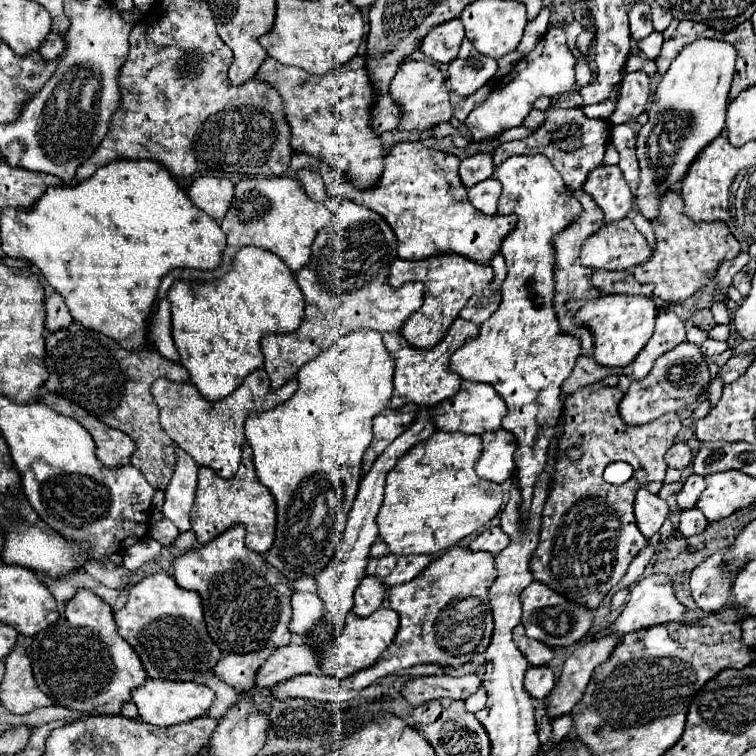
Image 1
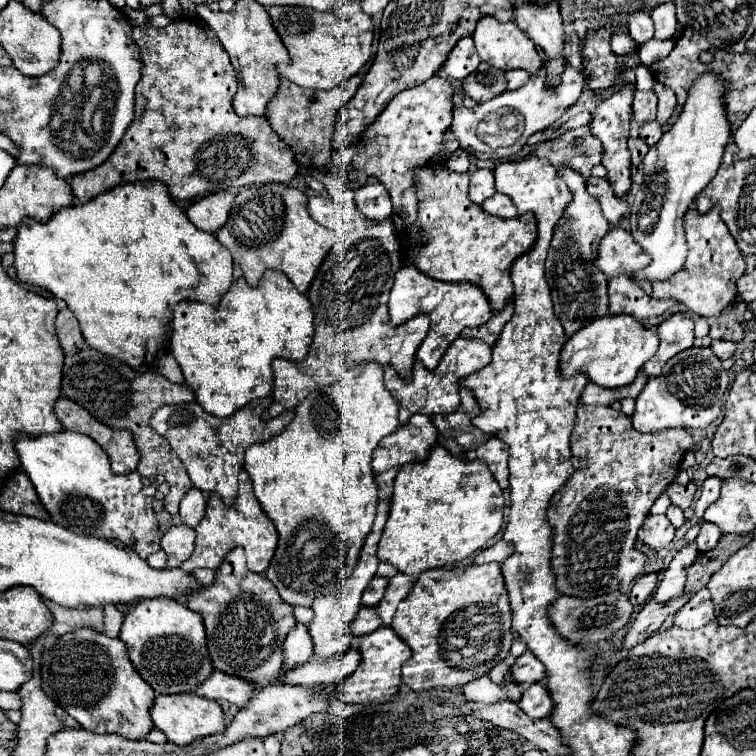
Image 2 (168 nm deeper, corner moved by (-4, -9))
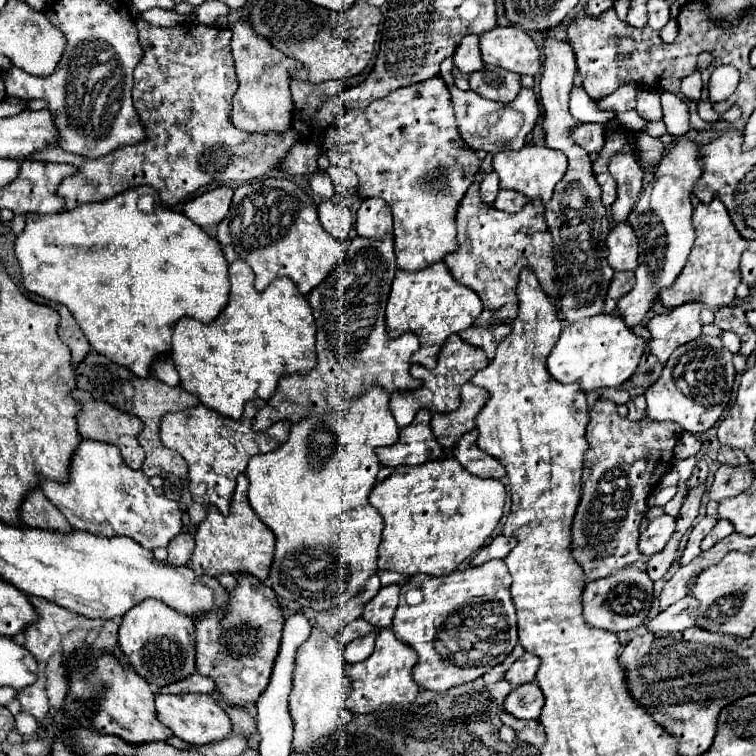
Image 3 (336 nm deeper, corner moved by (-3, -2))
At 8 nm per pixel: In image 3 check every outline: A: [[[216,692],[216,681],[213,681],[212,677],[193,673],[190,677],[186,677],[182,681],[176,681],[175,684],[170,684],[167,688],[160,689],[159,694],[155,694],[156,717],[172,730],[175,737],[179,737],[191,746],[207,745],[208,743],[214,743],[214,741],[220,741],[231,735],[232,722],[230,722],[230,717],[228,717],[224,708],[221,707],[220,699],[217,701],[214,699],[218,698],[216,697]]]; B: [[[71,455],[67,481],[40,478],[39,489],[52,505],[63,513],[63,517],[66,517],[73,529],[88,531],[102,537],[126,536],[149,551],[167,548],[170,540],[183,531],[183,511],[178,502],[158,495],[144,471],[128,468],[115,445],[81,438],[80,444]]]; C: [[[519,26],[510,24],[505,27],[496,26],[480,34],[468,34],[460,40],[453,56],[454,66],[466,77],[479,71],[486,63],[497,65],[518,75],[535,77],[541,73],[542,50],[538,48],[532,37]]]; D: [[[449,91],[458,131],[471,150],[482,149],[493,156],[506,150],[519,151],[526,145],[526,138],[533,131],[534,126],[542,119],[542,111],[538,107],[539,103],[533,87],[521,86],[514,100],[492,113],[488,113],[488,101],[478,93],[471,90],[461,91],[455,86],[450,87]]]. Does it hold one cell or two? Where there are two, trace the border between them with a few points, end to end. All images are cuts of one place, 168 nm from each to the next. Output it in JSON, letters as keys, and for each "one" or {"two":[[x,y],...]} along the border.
{"A":{"two":[[159,693],[162,691],[171,693],[199,692],[215,695]]},"B":"one","C":{"two":[[479,36],[478,48],[481,58],[485,63]]},"D":"one"}

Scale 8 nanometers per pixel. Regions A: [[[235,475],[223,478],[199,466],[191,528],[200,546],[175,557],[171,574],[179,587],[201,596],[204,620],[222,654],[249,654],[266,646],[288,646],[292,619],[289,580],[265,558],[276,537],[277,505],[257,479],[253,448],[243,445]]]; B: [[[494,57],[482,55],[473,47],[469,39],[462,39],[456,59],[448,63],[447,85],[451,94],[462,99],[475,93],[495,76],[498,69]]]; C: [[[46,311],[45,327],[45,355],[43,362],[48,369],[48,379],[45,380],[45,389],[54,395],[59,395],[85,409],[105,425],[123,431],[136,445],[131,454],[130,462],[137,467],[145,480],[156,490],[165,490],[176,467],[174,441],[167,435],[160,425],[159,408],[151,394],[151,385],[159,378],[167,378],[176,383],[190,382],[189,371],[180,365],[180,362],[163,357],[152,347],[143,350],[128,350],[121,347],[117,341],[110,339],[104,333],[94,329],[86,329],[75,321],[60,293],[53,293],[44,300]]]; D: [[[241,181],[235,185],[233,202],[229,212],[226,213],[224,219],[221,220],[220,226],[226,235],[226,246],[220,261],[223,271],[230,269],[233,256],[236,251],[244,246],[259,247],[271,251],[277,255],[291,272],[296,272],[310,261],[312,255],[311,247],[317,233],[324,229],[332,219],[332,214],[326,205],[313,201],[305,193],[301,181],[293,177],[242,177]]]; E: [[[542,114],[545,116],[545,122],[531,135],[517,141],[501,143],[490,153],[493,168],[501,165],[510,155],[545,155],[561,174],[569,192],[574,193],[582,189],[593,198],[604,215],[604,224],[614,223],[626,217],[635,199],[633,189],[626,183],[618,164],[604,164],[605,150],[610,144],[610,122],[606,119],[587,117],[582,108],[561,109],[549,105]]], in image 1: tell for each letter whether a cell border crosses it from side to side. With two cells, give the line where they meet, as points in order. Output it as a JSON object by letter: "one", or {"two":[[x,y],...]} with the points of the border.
{"A":{"two":[[200,544],[229,526],[240,523],[245,530],[244,543],[251,550],[264,555]]},"B":"one","C":{"two":[[74,320],[67,326],[47,332]]},"D":"one","E":{"two":[[604,164],[597,166],[586,177],[582,188]]}}

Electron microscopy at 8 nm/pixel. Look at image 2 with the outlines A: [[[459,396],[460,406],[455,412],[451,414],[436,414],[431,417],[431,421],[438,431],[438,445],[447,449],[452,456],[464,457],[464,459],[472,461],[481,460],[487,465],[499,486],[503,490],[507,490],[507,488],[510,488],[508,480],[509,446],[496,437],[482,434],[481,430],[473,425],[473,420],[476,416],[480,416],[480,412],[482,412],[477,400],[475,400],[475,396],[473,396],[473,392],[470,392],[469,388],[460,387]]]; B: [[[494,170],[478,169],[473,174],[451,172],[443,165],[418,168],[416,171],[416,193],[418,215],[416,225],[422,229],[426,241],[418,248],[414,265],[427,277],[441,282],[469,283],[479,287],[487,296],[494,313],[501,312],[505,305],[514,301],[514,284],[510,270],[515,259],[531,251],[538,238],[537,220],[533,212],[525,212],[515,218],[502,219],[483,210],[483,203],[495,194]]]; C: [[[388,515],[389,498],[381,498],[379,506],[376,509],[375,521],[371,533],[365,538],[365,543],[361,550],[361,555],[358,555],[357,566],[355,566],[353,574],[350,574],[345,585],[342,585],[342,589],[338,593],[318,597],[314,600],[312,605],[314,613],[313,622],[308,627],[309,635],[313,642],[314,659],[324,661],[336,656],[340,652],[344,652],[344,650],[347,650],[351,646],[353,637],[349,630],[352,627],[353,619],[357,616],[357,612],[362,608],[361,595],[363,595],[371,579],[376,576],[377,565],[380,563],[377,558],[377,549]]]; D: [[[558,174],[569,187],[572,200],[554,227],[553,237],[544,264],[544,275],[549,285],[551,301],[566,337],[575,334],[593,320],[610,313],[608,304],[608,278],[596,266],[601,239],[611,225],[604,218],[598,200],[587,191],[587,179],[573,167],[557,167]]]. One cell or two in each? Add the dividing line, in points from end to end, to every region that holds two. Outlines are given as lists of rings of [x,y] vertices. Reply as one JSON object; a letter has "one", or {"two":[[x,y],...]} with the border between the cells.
{"A":{"two":[[489,436],[476,448],[469,449],[464,456]]},"B":{"two":[[470,175],[468,197],[474,203],[481,206]]},"C":"one","D":"one"}

